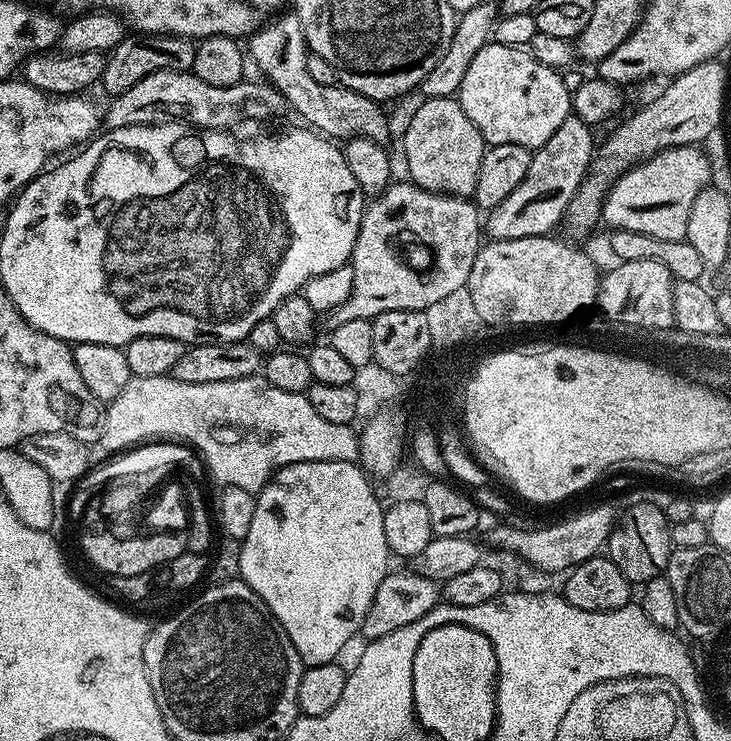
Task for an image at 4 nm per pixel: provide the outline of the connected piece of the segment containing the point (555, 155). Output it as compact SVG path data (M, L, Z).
M575 114L562 122L554 135L542 147L533 151L530 167L516 189L498 206L489 209L484 220L484 230L489 239L509 240L549 235L559 221L563 221L569 203L587 176L595 155L593 127Z

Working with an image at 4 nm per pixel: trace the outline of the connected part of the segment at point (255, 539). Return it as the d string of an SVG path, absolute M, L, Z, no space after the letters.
M294 462L285 468L279 468L268 485L256 496L254 518L250 521L250 530L246 530L246 538L240 541L241 560L239 579L266 602L266 606L274 614L274 618L286 630L290 642L294 642L294 650L298 650L300 661L313 668L319 664L331 664L336 656L363 629L364 619L374 602L374 594L378 594L378 586L382 586L384 577L390 571L390 553L386 546L386 530L384 529L385 505L380 504L376 492L372 489L373 481L366 475L359 463L350 462Z

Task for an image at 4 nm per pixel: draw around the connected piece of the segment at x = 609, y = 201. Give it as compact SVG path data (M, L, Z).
M694 144L664 148L649 160L641 160L628 171L620 173L605 195L603 223L608 223L609 229L634 230L654 238L685 239L690 206L711 181L708 179L712 176L712 164L704 157L704 150Z

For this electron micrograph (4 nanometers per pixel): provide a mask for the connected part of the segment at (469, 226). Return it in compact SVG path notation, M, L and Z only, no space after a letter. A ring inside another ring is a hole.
M393 182L385 192L367 201L364 217L358 226L350 261L354 272L354 286L350 298L332 312L327 313L329 329L342 326L342 322L354 322L354 318L372 320L378 314L390 310L424 312L424 310L449 297L454 290L467 288L474 258L482 247L482 212L471 199L462 196L443 196L428 192L411 182Z

